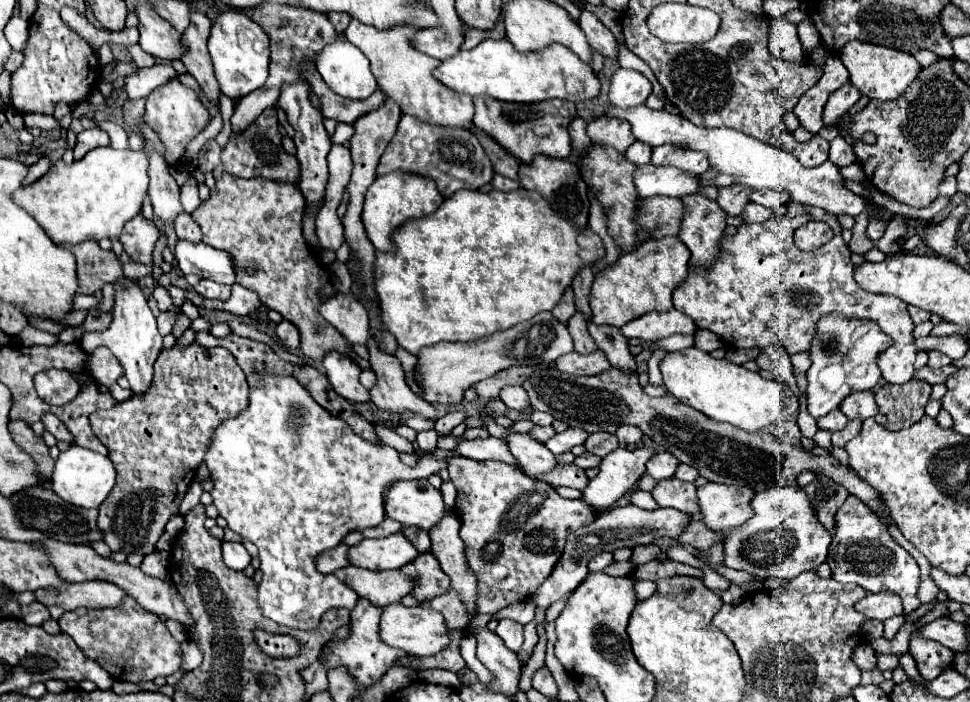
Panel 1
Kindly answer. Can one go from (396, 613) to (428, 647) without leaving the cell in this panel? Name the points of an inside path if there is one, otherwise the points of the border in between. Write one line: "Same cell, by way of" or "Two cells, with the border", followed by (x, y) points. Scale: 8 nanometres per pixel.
Same cell, by way of (412, 632)

